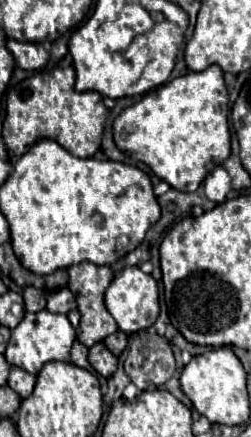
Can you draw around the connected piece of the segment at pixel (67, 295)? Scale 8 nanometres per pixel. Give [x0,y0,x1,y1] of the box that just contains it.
[47,288,77,314]

